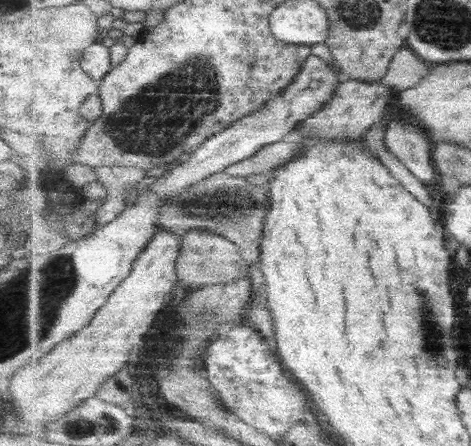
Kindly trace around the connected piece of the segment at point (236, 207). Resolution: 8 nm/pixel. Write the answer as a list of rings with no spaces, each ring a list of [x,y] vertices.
[[[227,173],[213,174],[197,182],[171,199],[163,199],[159,222],[163,228],[183,237],[190,230],[201,228],[231,238],[231,242],[260,253],[266,218],[271,206],[267,185],[249,184],[245,177],[227,176]]]

